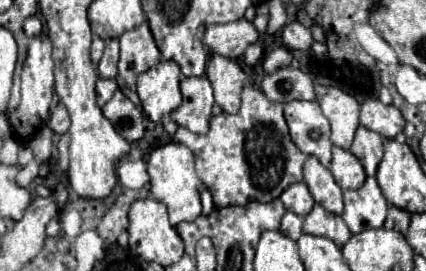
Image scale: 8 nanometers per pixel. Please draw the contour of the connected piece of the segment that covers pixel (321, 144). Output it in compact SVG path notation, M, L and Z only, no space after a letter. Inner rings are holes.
M290 101L284 107L284 115L296 147L306 155L318 157L322 165L328 165L332 159L330 123L318 101Z

